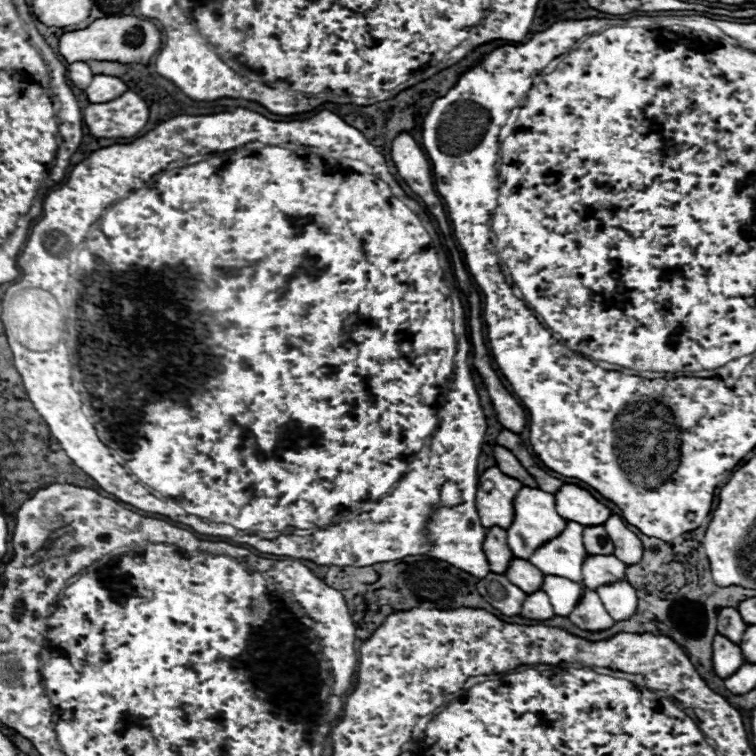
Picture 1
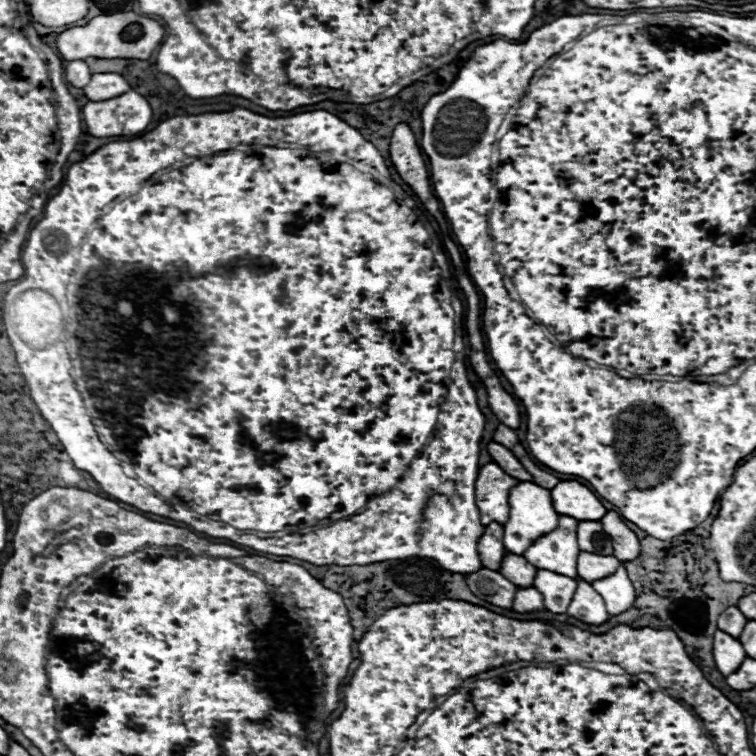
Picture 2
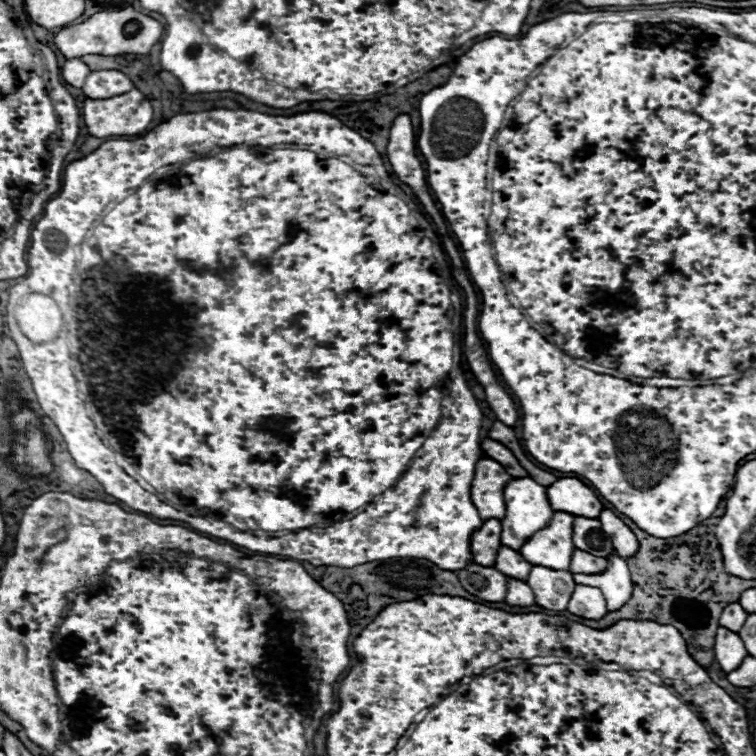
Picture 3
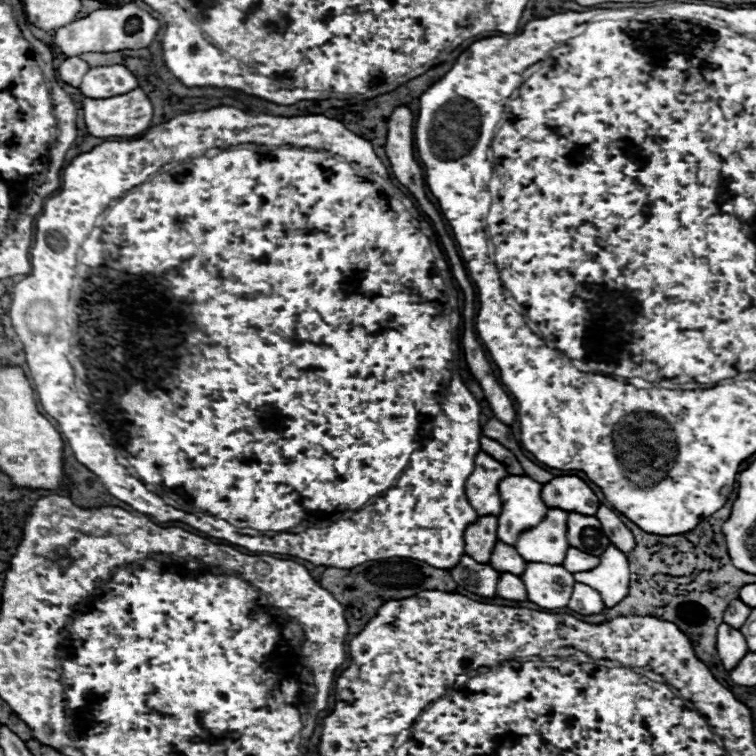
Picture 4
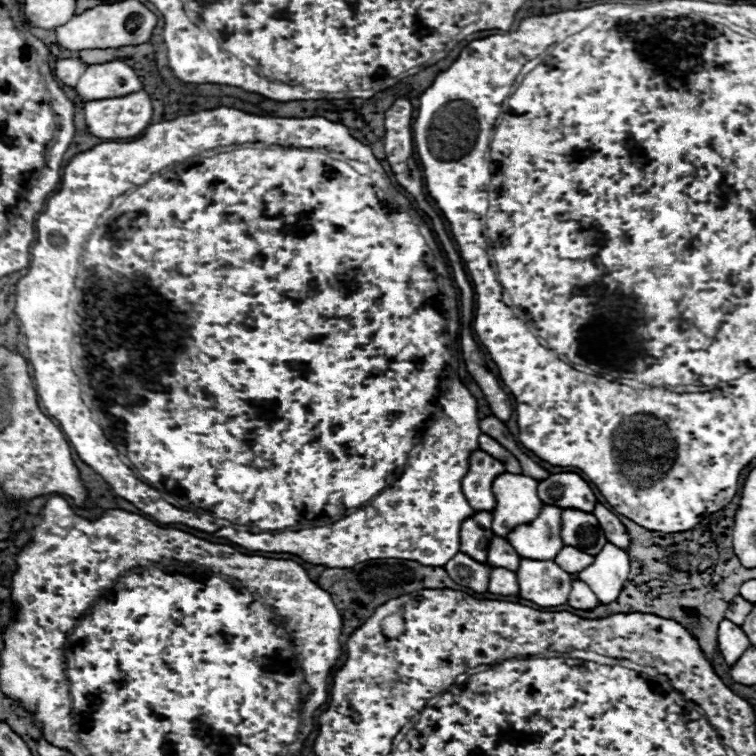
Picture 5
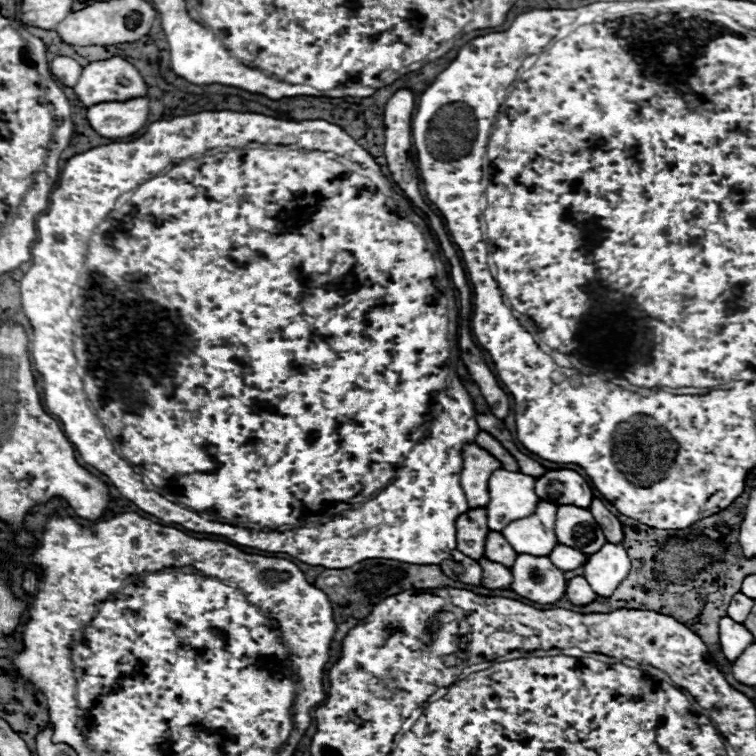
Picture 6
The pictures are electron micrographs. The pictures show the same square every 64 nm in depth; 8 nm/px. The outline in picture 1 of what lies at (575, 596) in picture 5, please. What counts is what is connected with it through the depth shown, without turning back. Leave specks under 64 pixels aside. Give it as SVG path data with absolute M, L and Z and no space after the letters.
M584 586L584 596L582 596L580 604L572 610L572 614L568 614L568 620L586 632L608 630L614 626L614 620L606 612L600 596L586 586Z

